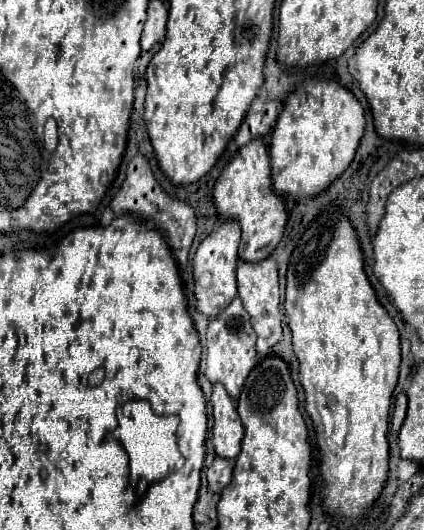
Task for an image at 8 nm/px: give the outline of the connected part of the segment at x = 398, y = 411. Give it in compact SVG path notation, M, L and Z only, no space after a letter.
M399 393L395 399L393 415L391 415L391 431L393 433L397 433L401 429L401 423L405 419L405 409L407 409L407 397L405 397L405 393Z

